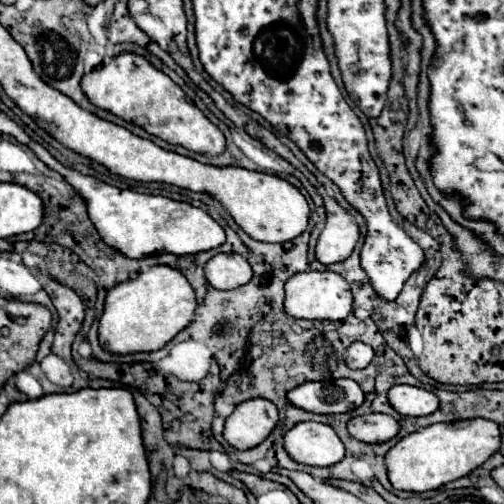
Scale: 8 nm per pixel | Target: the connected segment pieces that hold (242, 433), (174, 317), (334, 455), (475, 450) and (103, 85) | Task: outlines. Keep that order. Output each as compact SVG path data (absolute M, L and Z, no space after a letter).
M266 399L240 403L224 425L224 439L234 449L252 449L260 445L278 425L278 409Z
M156 265L150 271L140 273L136 279L120 283L108 291L104 313L100 317L98 341L104 351L114 355L158 351L190 325L194 311L196 297L186 277L178 269Z
M300 423L284 435L286 453L302 465L330 467L344 459L344 445L330 425Z
M468 419L454 423L434 423L402 437L386 455L384 463L394 489L424 493L460 479L480 467L500 449L500 431L494 421Z
M122 53L110 59L106 65L86 73L80 87L88 101L98 109L110 111L116 117L142 127L146 133L168 141L170 145L182 145L184 149L202 155L220 155L224 151L226 141L222 131L204 117L204 113L168 75L154 69L140 55Z

